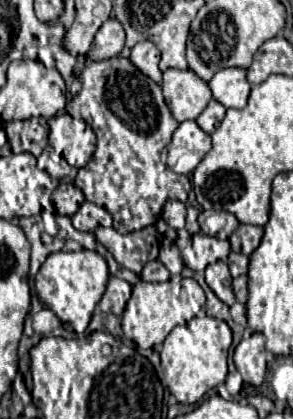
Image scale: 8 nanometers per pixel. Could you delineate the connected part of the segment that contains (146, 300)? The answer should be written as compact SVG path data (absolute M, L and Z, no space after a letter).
M175 278L161 284L139 280L133 286L133 296L129 300L127 314L123 314L125 338L133 340L139 354L148 358L152 353L145 353L146 351L159 352L169 332L175 326L187 324L187 320L195 318L203 304L205 304L205 292L193 278Z

